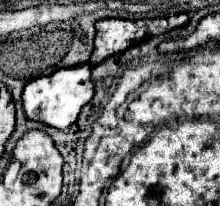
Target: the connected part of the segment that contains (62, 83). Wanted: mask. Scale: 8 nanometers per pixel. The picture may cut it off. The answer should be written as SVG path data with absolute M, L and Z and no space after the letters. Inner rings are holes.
M85 62L71 68L61 68L43 78L31 80L23 90L23 110L31 120L65 130L77 120L81 108L93 98L93 94L95 94L95 86L91 80L91 66Z

